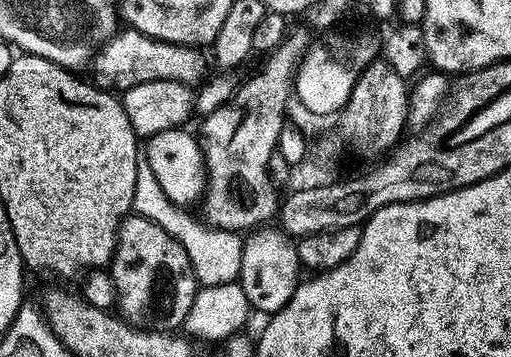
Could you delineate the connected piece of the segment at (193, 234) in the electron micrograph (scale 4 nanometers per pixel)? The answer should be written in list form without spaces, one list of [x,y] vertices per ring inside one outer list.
[[[142,140],[138,142],[136,150],[136,185],[131,211],[156,222],[170,237],[176,238],[184,246],[193,264],[194,276],[203,287],[235,283],[239,279],[242,273],[243,237],[239,233],[211,228],[200,220],[198,222],[188,212],[189,209],[172,203],[156,180],[156,174],[149,163],[146,143]]]

